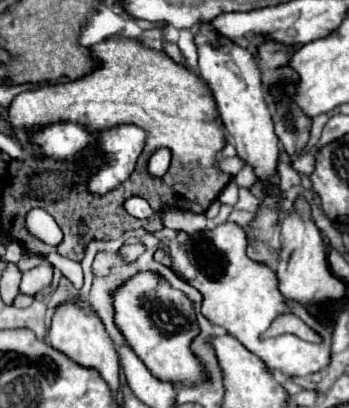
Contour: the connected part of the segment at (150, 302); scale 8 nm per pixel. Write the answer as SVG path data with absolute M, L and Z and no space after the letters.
M141 271L113 291L113 309L113 319L123 339L157 379L173 385L181 383L185 387L193 387L201 381L203 365L191 351L191 343L199 333L199 325L195 321L197 313L183 291L173 289L153 271Z

